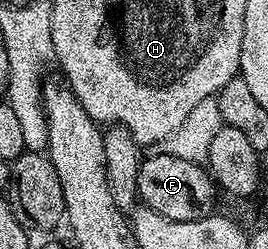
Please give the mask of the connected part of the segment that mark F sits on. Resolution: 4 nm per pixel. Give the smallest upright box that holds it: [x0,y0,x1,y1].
[137,152,218,222]

